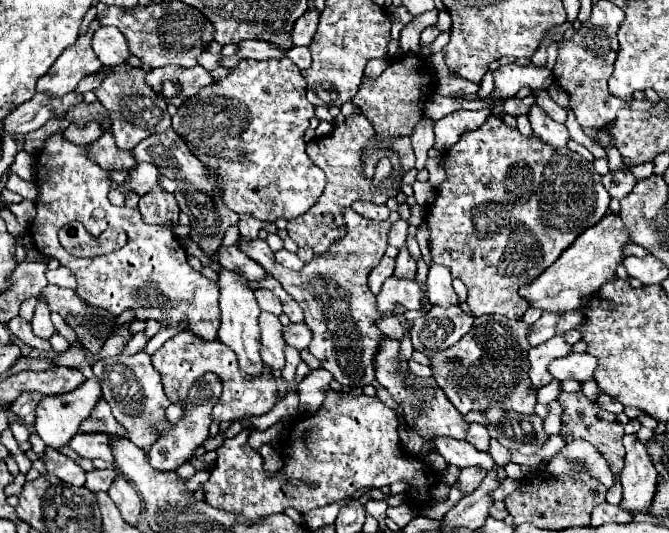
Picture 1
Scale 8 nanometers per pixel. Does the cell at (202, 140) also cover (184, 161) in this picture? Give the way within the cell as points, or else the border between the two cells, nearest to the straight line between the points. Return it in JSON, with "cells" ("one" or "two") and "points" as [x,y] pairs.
{"cells":"two","points":[[172,127],[176,134],[188,145],[190,152],[207,168],[209,177],[217,182],[217,193],[219,193],[220,198],[223,200]]}

